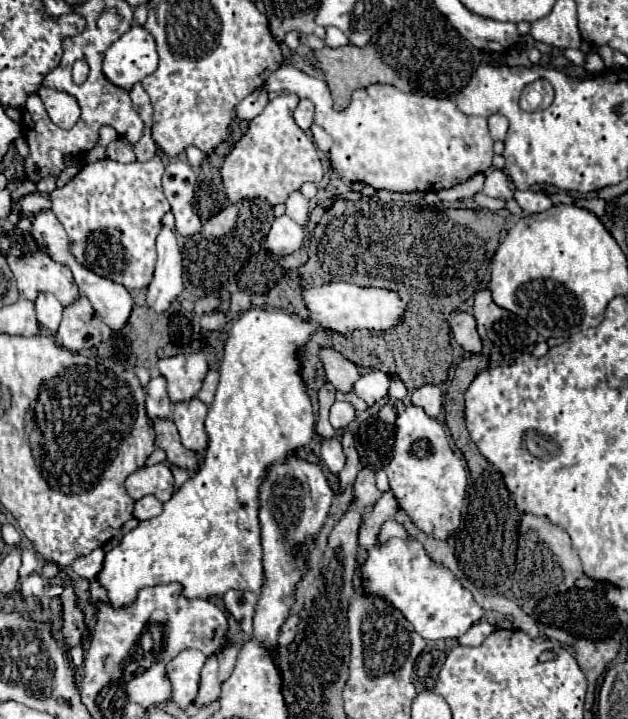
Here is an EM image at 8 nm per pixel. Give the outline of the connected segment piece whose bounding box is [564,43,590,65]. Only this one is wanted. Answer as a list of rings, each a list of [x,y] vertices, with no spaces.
[[[582,45],[582,49],[566,49],[564,51],[564,57],[566,59],[570,59],[572,63],[576,63],[576,65],[584,65],[584,57],[586,57],[586,53],[590,51],[590,45]]]

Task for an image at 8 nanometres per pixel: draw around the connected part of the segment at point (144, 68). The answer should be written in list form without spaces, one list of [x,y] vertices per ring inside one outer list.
[[[134,25],[104,53],[102,71],[110,83],[130,91],[136,83],[158,69],[154,37],[140,25]]]

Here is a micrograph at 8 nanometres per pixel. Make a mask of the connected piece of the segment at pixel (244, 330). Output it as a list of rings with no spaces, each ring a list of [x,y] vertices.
[[[298,281],[302,287],[304,287],[304,301],[308,305],[308,309],[312,311],[312,319],[310,321],[300,321],[298,317],[294,315],[286,315],[278,309],[250,309],[246,313],[242,313],[234,323],[232,323],[232,329],[230,329],[230,337],[226,341],[226,349],[224,349],[224,357],[220,361],[220,383],[218,383],[218,389],[216,389],[216,399],[212,403],[212,407],[208,409],[208,417],[206,417],[206,433],[208,433],[208,449],[206,449],[206,457],[202,461],[202,465],[198,467],[196,475],[192,479],[188,479],[174,495],[168,503],[164,503],[164,511],[162,515],[154,517],[154,519],[148,519],[148,521],[140,521],[140,525],[126,533],[124,539],[112,549],[106,553],[106,559],[104,559],[104,569],[98,573],[98,581],[106,587],[108,591],[108,599],[112,601],[112,605],[116,607],[122,607],[122,605],[130,605],[134,599],[136,599],[136,593],[142,589],[142,587],[152,587],[152,585],[166,585],[166,583],[172,583],[172,581],[178,581],[182,583],[184,587],[184,597],[188,599],[196,599],[196,597],[222,597],[228,589],[244,589],[244,591],[260,591],[262,587],[262,581],[264,581],[264,569],[262,569],[262,545],[260,545],[260,521],[258,521],[258,509],[260,509],[260,499],[258,499],[258,489],[262,485],[262,481],[266,479],[266,471],[270,465],[274,463],[286,463],[292,455],[296,455],[296,451],[304,445],[310,443],[312,439],[312,431],[314,431],[314,411],[312,411],[312,403],[306,395],[306,387],[302,387],[302,377],[298,375],[298,351],[308,343],[310,339],[310,333],[318,327],[330,327],[330,329],[338,329],[342,333],[348,333],[348,331],[354,331],[354,329],[376,329],[376,331],[384,331],[384,329],[390,329],[394,325],[400,323],[400,317],[404,315],[404,303],[400,301],[400,297],[394,293],[394,291],[384,291],[384,289],[376,289],[376,287],[356,287],[356,285],[350,285],[350,283],[328,283],[328,285],[320,285],[320,287],[314,287],[314,285],[306,285],[304,281]]]

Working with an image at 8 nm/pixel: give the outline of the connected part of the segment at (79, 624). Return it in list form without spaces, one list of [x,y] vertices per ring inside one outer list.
[[[66,587],[60,595],[62,601],[62,637],[68,647],[78,647],[82,631],[86,629],[84,611],[78,605],[78,597],[72,587]]]

